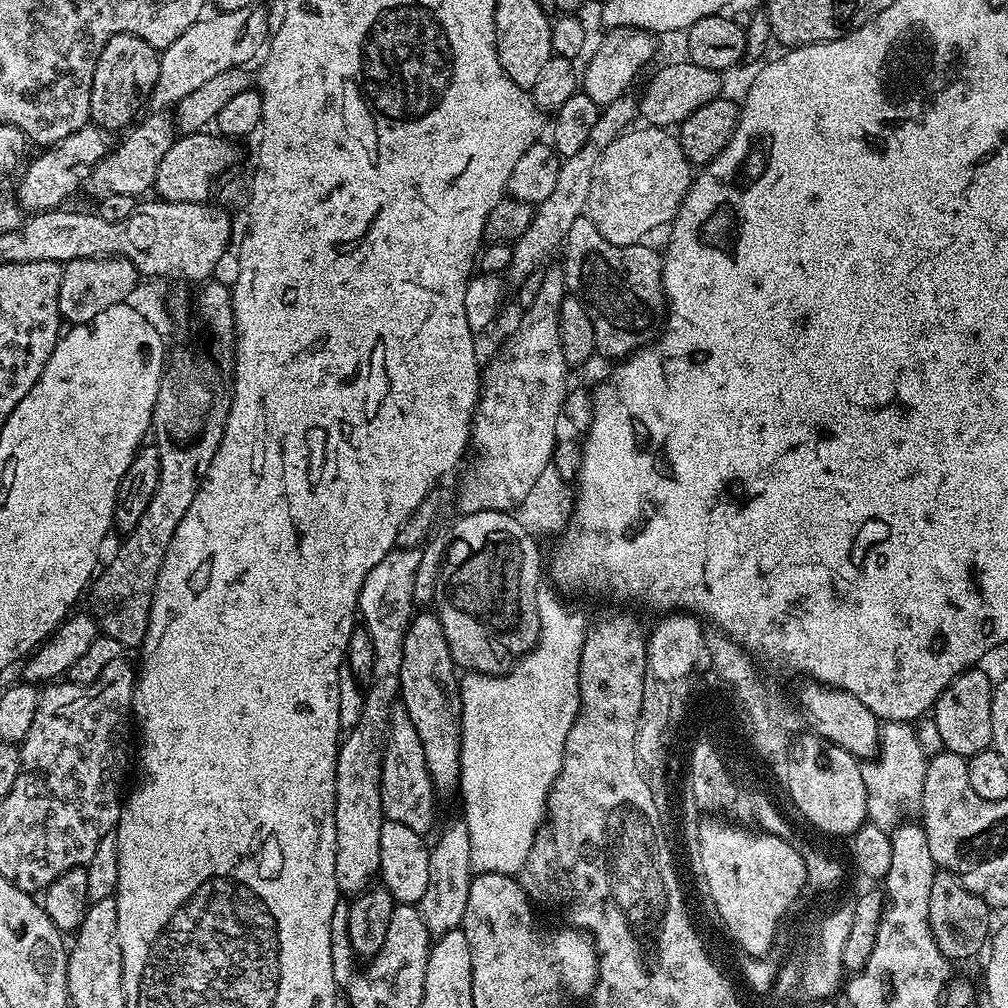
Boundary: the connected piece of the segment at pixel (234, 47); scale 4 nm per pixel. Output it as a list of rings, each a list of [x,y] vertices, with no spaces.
[[[253,6],[243,8],[242,10],[234,10],[233,12],[217,11],[215,15],[211,16],[211,14],[208,14],[196,20],[194,26],[187,28],[181,36],[174,38],[174,42],[170,42],[168,48],[160,52],[158,82],[154,82],[150,97],[150,104],[153,104],[151,106],[153,109],[171,109],[179,104],[182,98],[186,98],[186,94],[191,94],[192,91],[198,90],[198,86],[202,86],[202,82],[214,78],[214,74],[222,74],[231,68],[239,69],[241,66],[244,66],[240,64],[248,64],[256,55],[258,55],[257,57],[261,55],[262,49],[270,36],[268,12],[266,9]]]

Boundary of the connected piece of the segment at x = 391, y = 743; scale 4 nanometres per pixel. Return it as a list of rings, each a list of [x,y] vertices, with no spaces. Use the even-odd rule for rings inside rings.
[[[403,706],[393,707],[392,718],[396,723],[393,723],[390,728],[388,743],[384,749],[384,764],[380,779],[384,814],[387,819],[402,822],[410,826],[410,830],[414,830],[418,835],[427,837],[432,823],[436,820],[436,804],[432,801],[434,789],[426,768],[422,742],[418,738],[418,730],[414,730],[414,722],[407,720],[408,715]]]

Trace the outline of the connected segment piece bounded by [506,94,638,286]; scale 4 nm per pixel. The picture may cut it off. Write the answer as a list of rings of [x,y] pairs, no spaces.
[[[625,94],[616,101],[603,105],[598,122],[594,122],[590,138],[586,138],[586,146],[582,146],[578,154],[563,157],[557,185],[541,204],[535,205],[526,234],[522,234],[522,238],[518,238],[512,244],[512,257],[506,273],[509,285],[519,286],[526,278],[537,275],[545,263],[543,260],[555,248],[557,251],[563,245],[564,239],[570,234],[570,226],[574,226],[579,216],[585,215],[590,198],[590,182],[594,182],[594,166],[598,166],[598,158],[602,158],[606,146],[610,146],[610,142],[614,142],[614,138],[618,138],[620,133],[633,123],[631,120],[637,119],[638,104],[630,97],[631,95]]]

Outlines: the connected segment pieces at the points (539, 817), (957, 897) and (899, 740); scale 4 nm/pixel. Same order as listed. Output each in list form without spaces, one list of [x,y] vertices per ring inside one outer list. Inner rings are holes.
[[[548,590],[536,595],[536,605],[540,619],[540,641],[532,651],[503,674],[487,676],[481,672],[465,671],[459,677],[462,726],[458,796],[464,799],[462,818],[470,830],[470,866],[476,874],[516,874],[523,869],[545,823],[548,791],[558,778],[566,738],[581,710],[580,651],[583,648],[586,620],[578,613],[571,612]]]
[[[943,870],[937,871],[934,882],[930,886],[930,910],[928,925],[934,934],[934,942],[938,942],[938,950],[947,956],[949,961],[968,960],[985,951],[990,940],[988,928],[988,904],[978,894],[966,890],[957,876]]]
[[[885,721],[880,727],[876,756],[865,761],[860,768],[866,785],[868,820],[885,830],[897,827],[906,800],[919,801],[928,769],[928,758],[918,742],[915,729],[905,721]]]

